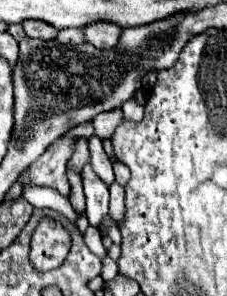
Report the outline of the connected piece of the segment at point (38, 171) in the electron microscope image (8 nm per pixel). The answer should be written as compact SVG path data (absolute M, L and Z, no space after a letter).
M63 134L59 140L55 140L43 154L41 158L29 166L29 170L25 174L21 174L21 182L27 186L29 182L33 182L35 186L49 186L55 188L57 192L61 192L65 198L69 198L71 188L69 188L69 180L65 176L65 168L69 158L75 152L75 136Z

